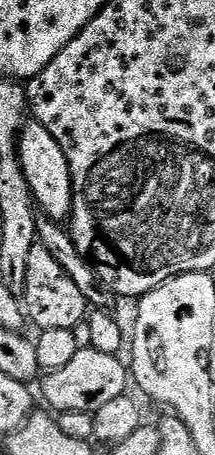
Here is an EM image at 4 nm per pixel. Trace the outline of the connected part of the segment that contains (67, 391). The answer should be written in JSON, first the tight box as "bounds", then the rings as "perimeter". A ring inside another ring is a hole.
{"bounds":[41,347,128,415],"perimeter":[[[94,347],[84,348],[64,365],[55,371],[45,372],[41,376],[42,395],[51,412],[61,413],[84,413],[93,415],[99,411],[106,402],[113,401],[115,397],[127,394],[126,379],[128,383],[128,367],[125,362],[121,363],[118,355],[100,353]]]}

